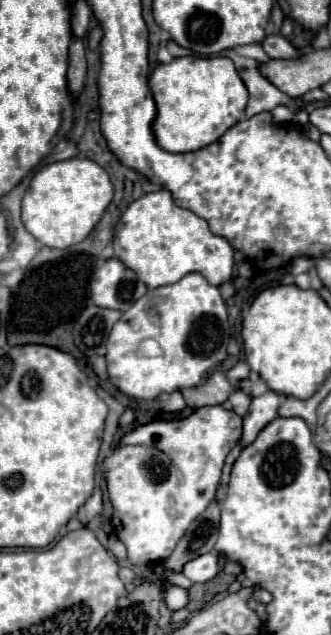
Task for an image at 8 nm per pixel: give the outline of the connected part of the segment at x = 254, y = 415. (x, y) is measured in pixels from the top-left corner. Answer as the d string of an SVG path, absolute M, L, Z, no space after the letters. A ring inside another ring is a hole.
M265 391L263 395L253 397L249 413L243 417L243 437L241 443L249 445L257 433L277 417L277 409L279 409L281 397L275 391Z

